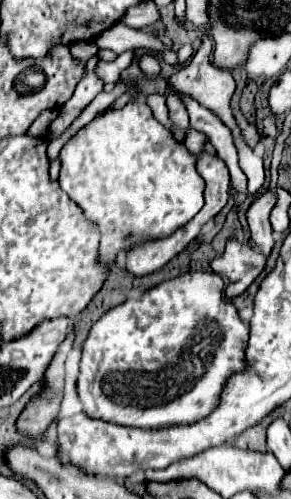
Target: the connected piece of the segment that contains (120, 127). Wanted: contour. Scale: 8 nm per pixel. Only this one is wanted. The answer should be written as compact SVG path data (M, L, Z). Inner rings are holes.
M131 101L123 109L107 111L95 117L61 149L61 189L83 209L85 217L101 229L101 259L113 261L119 251L131 249L135 243L171 235L199 213L203 207L205 181L195 169L197 157L177 143L173 135L155 121L151 109L143 101Z

